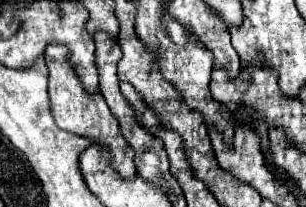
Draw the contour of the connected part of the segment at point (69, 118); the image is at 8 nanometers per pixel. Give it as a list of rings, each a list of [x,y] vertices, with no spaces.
[[[49,44],[45,48],[45,62],[49,68],[49,98],[51,98],[51,112],[59,128],[75,134],[87,136],[91,142],[107,144],[113,154],[113,164],[121,176],[135,176],[135,162],[133,162],[133,148],[127,144],[119,130],[119,122],[115,116],[111,116],[111,110],[107,102],[103,100],[101,92],[87,92],[83,82],[79,82],[79,76],[75,68],[69,64],[69,50],[63,44]]]

